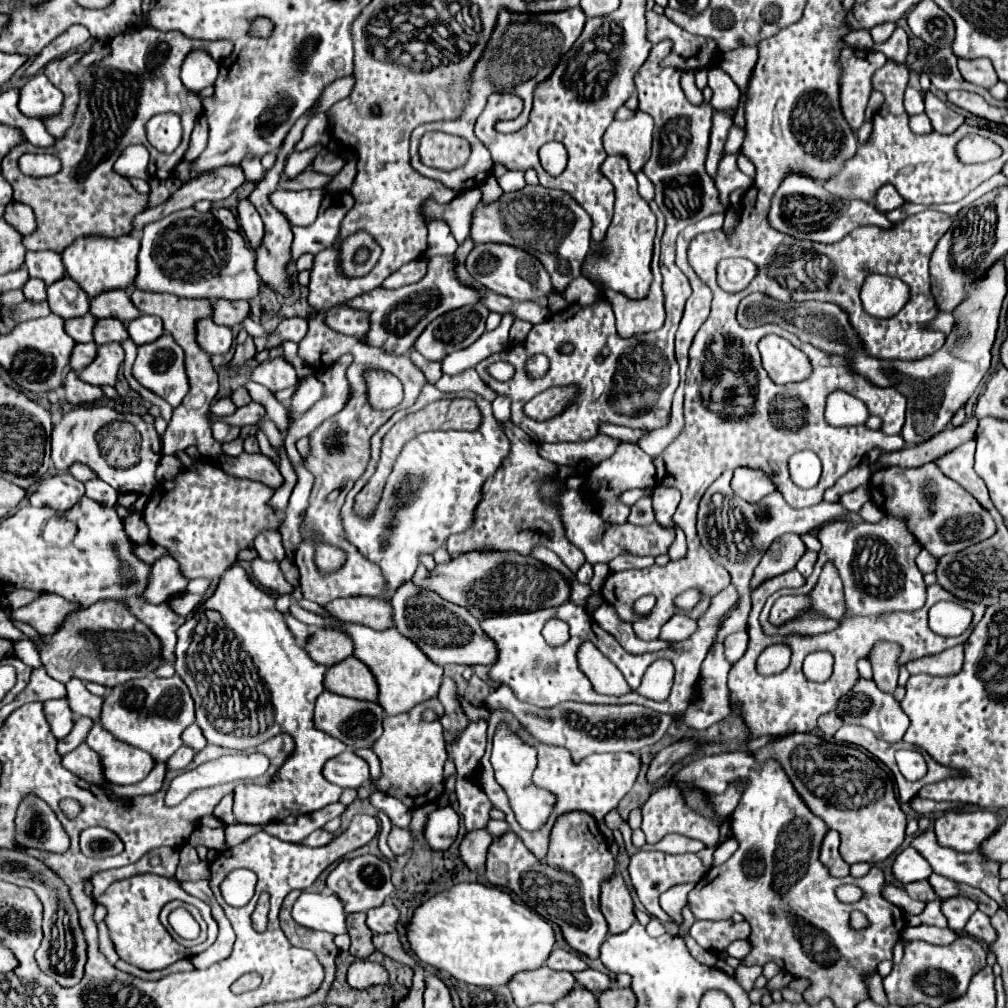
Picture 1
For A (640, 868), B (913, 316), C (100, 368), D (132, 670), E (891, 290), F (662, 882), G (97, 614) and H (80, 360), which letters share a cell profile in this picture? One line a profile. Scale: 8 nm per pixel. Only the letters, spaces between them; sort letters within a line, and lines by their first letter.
A F
B
C
D G
E
H

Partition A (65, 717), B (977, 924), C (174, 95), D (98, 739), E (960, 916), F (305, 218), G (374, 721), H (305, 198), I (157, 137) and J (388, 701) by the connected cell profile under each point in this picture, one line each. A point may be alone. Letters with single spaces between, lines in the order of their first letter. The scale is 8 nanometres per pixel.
A
B
C
D
E
F H
G
I
J

